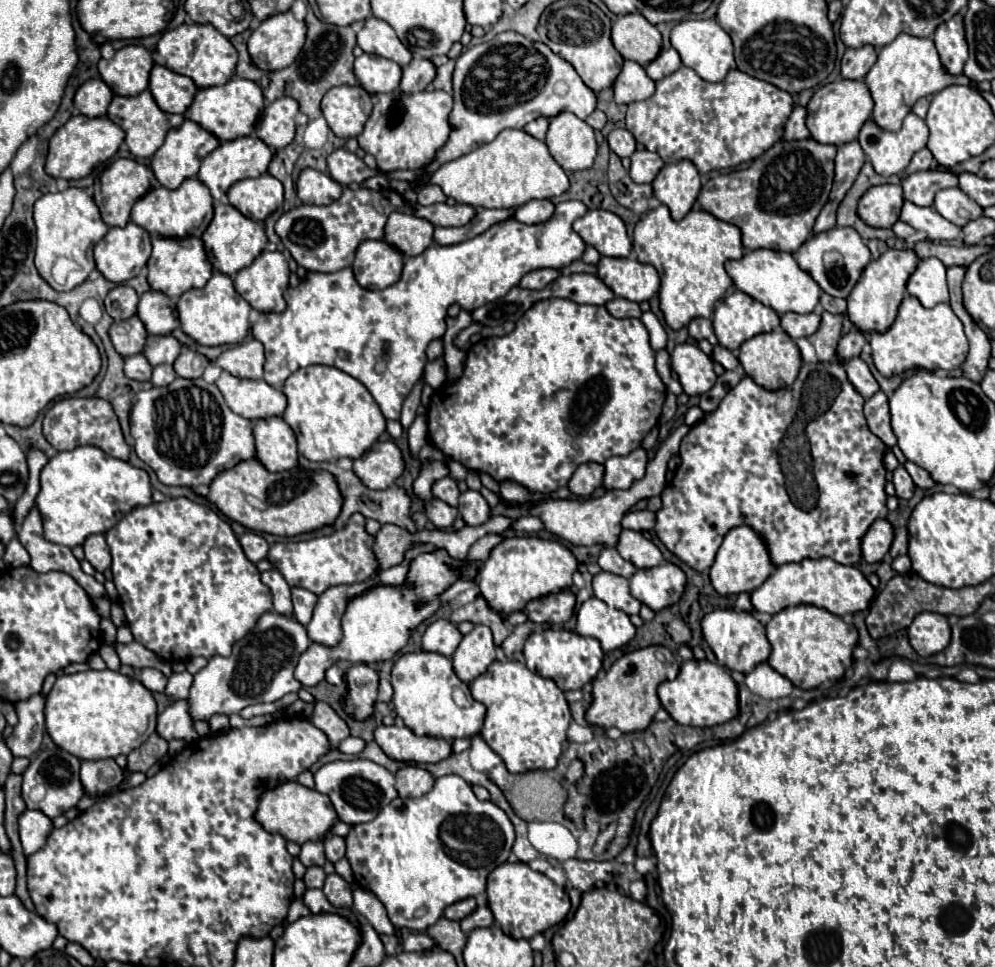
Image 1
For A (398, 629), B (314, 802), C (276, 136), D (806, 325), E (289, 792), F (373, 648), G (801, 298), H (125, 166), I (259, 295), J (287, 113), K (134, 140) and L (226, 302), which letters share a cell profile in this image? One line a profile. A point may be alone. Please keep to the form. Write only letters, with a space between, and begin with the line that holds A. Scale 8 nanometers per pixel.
A F
B E
C J
D
G
H
I
K
L

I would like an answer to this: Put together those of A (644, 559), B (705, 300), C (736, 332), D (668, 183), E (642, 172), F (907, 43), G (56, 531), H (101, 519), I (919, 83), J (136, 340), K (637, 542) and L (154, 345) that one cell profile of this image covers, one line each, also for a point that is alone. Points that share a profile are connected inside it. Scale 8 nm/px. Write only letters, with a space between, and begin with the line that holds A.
A K
B
C
D
E
F I
G H
J
L

